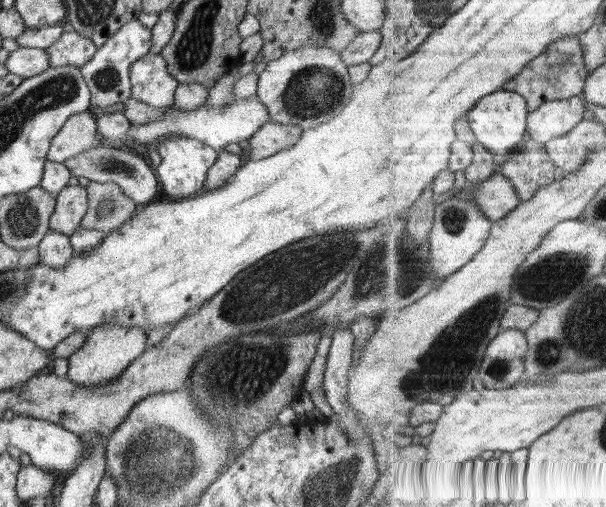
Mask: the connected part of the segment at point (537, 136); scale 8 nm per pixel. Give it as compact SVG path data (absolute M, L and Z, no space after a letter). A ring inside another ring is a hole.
M582 95L547 101L530 114L530 138L548 145L555 137L565 136L575 130L585 120L587 109L586 99Z

